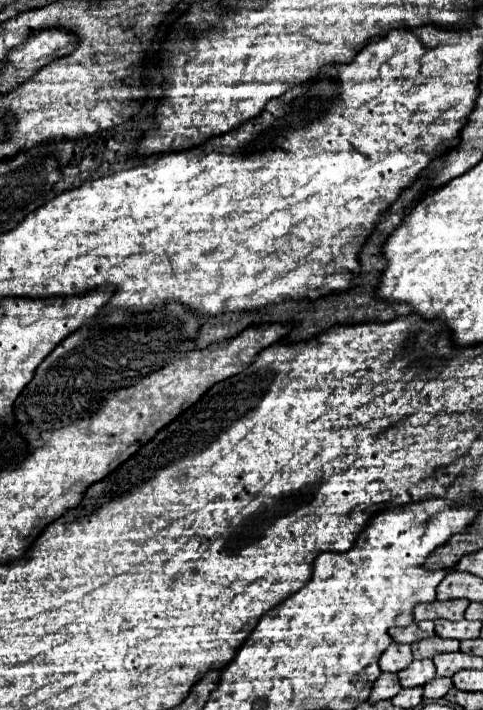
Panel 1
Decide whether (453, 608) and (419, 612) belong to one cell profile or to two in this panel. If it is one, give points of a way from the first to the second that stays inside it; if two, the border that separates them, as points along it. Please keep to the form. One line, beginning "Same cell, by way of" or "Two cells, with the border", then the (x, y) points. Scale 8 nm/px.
Same cell, by way of (439, 606), (430, 612)

